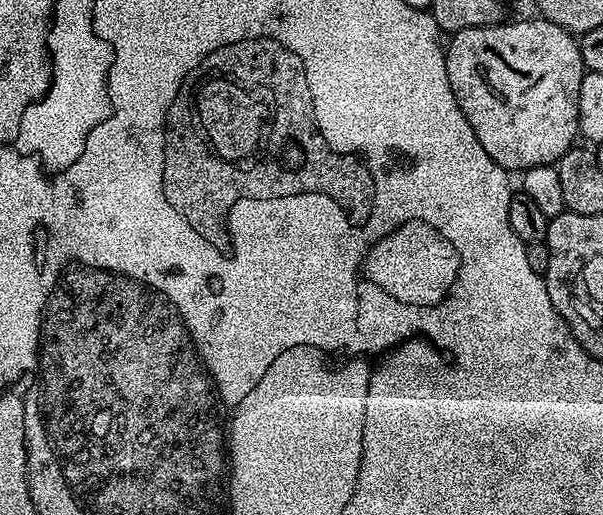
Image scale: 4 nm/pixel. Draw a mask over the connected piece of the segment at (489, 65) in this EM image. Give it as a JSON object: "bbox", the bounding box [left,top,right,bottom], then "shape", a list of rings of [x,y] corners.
{"bbox":[444,16,587,172],"shape":[[[532,16],[526,22],[512,22],[506,20],[497,26],[484,26],[483,28],[463,28],[458,34],[452,35],[444,47],[447,76],[451,80],[451,88],[455,92],[455,100],[459,108],[463,108],[463,116],[467,116],[467,124],[479,136],[479,144],[483,144],[487,156],[495,160],[502,168],[510,172],[524,172],[536,166],[552,166],[564,156],[565,153],[578,141],[579,131],[579,84],[587,73],[581,59],[581,47],[574,35],[567,33],[559,24],[548,22],[540,16]]]}

